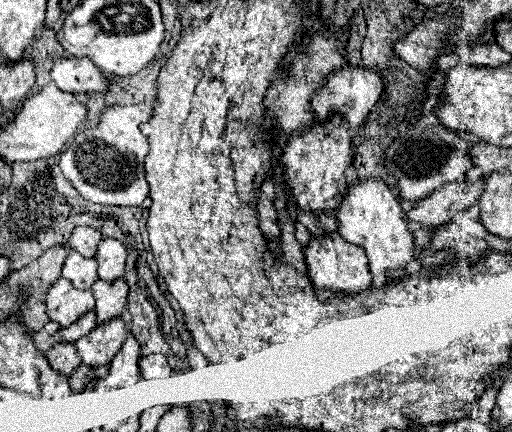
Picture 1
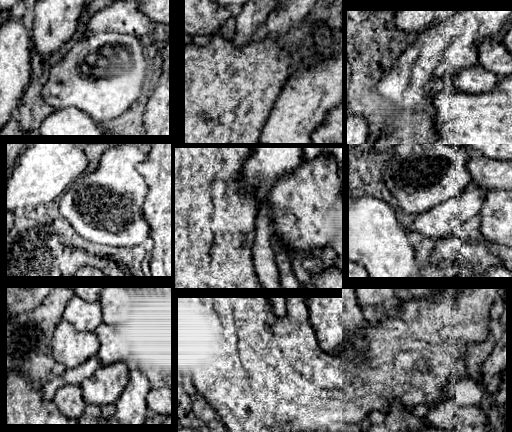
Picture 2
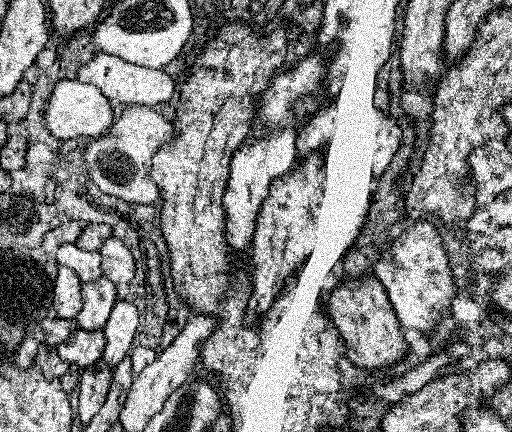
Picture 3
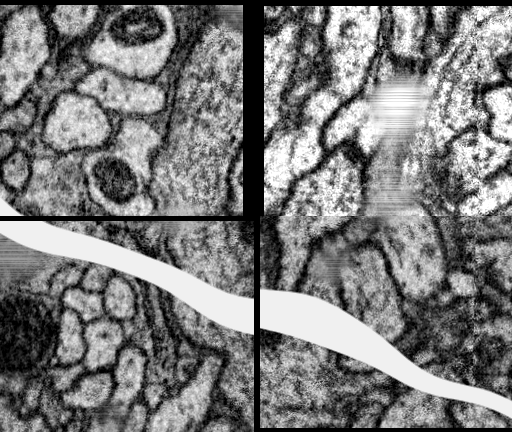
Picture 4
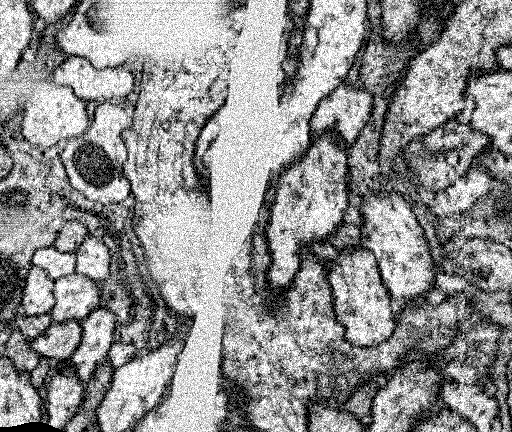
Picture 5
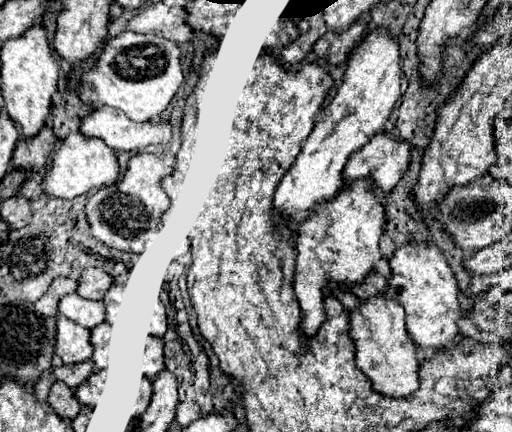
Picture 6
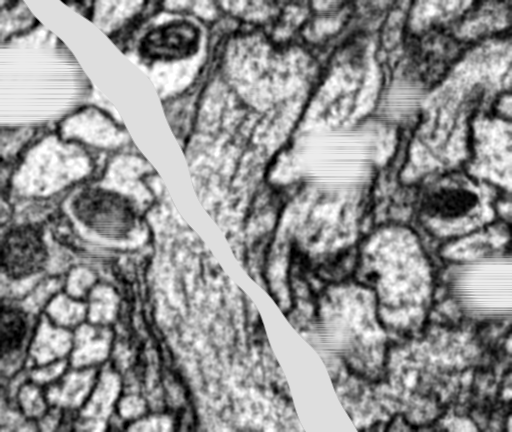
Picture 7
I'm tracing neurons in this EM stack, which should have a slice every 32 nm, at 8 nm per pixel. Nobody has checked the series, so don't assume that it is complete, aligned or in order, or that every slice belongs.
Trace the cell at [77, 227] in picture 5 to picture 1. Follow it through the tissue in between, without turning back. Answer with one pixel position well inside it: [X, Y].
[85, 240]

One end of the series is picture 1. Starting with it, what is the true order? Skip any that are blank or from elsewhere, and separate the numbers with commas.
1, 2, 7, 6, 5, 4, 3

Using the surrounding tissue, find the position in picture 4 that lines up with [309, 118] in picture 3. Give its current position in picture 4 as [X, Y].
[330, 118]

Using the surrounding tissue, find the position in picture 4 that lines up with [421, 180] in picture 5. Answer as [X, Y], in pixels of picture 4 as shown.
[442, 188]

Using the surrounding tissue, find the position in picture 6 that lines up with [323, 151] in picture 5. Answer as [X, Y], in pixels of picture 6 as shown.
[356, 204]

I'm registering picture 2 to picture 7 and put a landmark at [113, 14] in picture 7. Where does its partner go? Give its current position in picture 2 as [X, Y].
[52, 38]

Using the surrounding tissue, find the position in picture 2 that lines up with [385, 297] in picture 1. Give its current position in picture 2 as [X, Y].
[376, 327]

